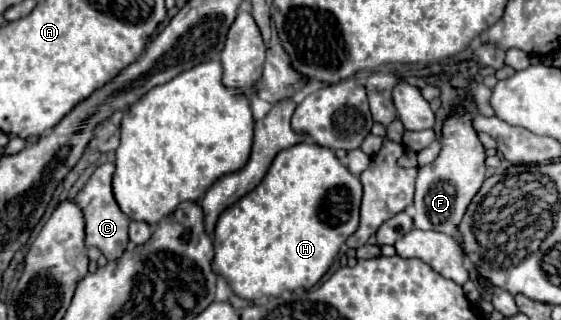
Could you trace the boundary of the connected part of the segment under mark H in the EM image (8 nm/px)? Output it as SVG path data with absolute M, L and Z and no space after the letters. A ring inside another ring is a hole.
M302 142L288 150L282 150L274 158L260 186L220 214L214 232L212 270L228 282L230 290L238 298L250 302L262 296L280 296L288 290L312 288L328 272L346 238L356 232L360 218L360 200L360 178L350 174L330 148Z

